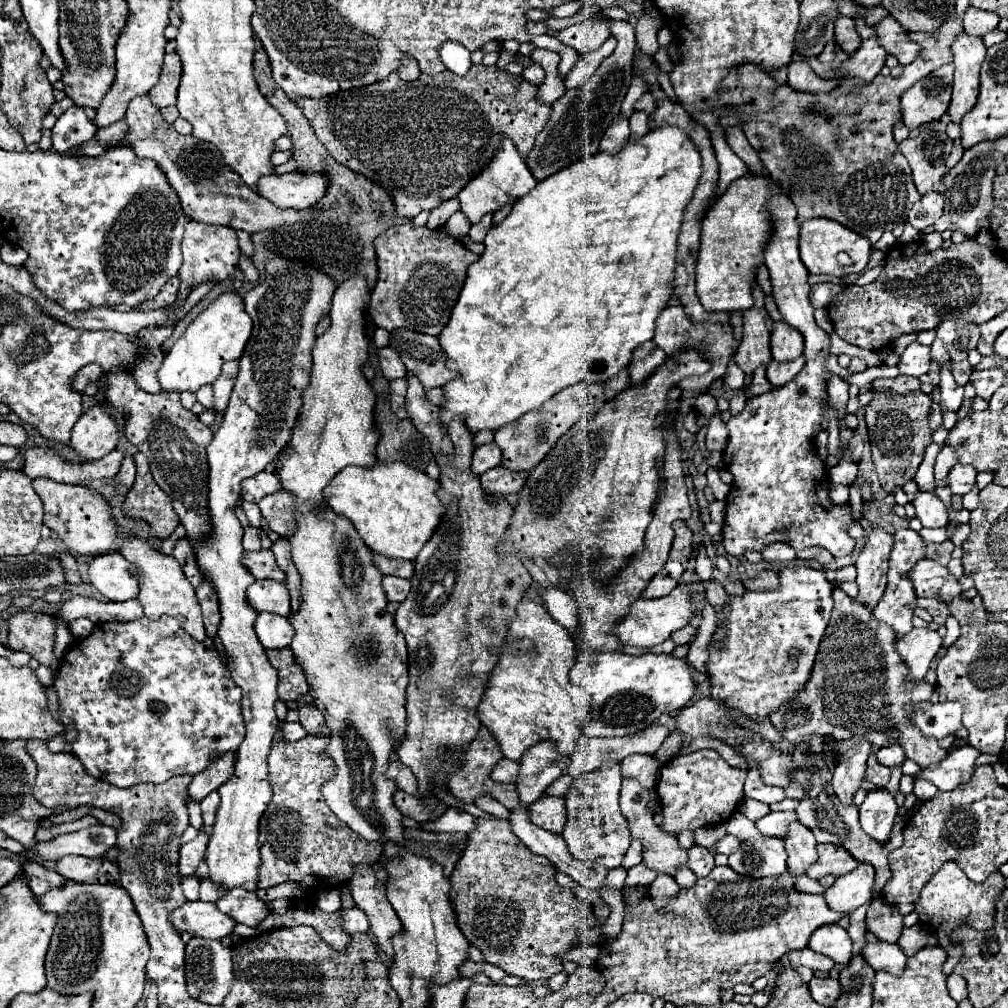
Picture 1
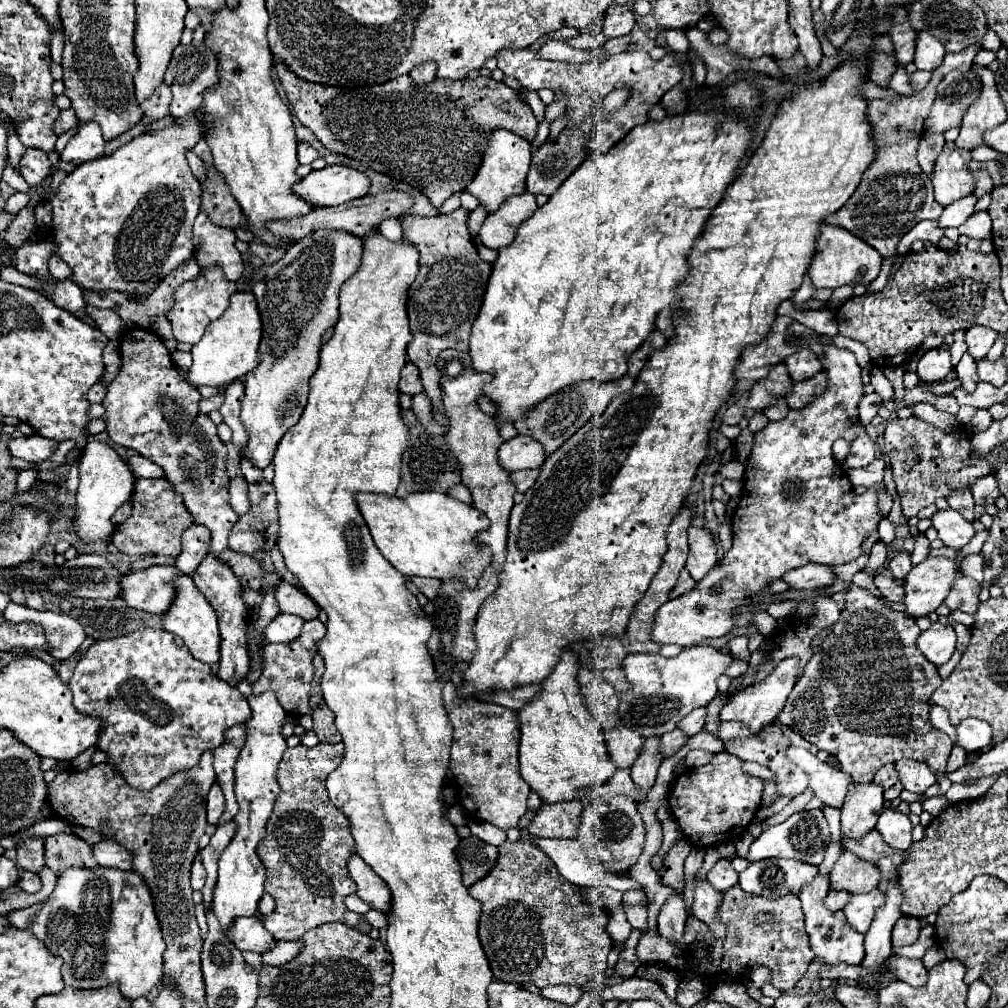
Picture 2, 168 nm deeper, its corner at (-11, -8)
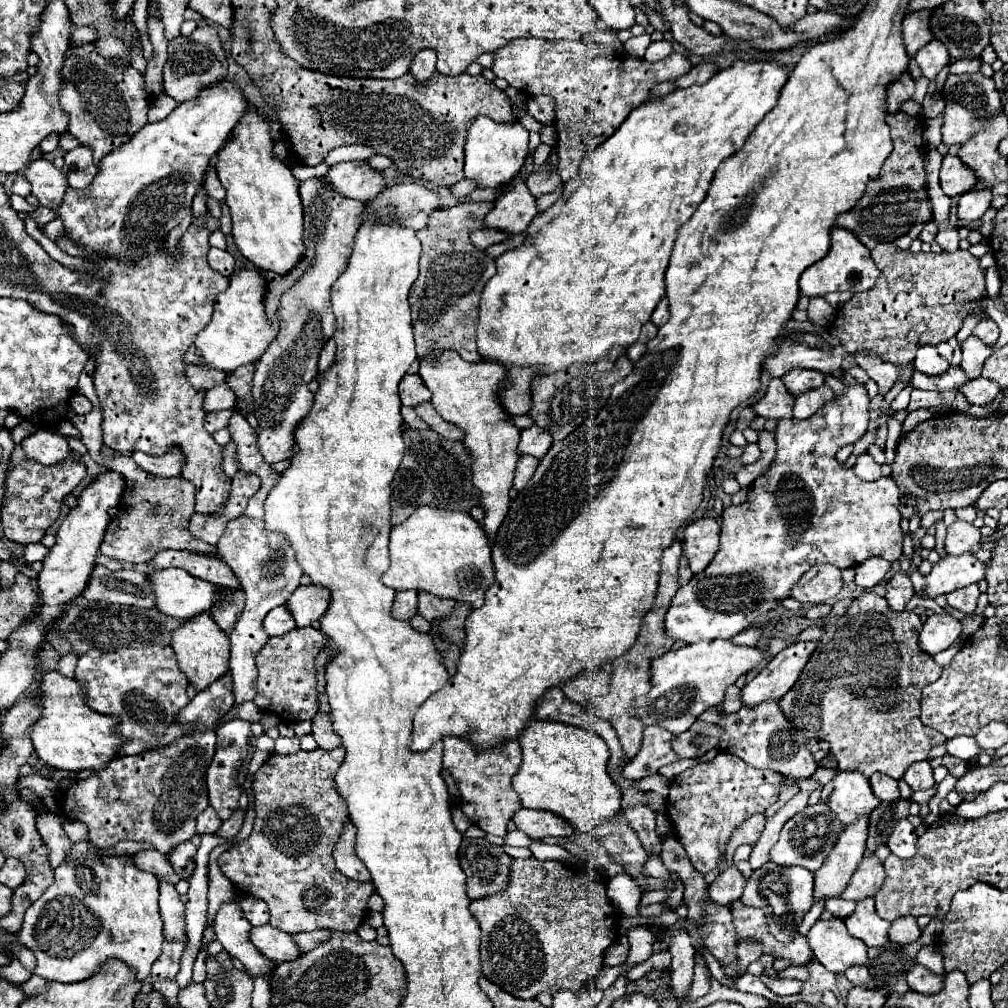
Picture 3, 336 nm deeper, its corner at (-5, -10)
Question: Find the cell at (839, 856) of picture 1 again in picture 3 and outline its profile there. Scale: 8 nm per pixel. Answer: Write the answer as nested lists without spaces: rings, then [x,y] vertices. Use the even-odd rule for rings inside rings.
[[[872,854],[872,856],[864,856],[862,862],[858,864],[858,870],[854,870],[846,890],[840,894],[840,898],[844,900],[862,900],[862,898],[868,898],[868,896],[874,896],[882,882],[884,882],[884,868],[882,868],[882,862]]]

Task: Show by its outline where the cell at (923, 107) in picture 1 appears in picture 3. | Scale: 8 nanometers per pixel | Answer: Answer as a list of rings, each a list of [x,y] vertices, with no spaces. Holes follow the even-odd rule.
[[[952,74],[952,76],[948,76],[944,90],[942,90],[942,98],[946,102],[946,108],[940,114],[942,116],[942,142],[946,146],[966,142],[970,136],[974,136],[978,130],[984,128],[984,124],[990,116],[994,116],[1002,108],[994,80],[986,78],[982,74]]]

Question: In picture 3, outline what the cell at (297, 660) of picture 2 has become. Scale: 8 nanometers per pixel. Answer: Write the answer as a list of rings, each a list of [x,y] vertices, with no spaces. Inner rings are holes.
[[[294,628],[288,634],[270,638],[264,648],[256,656],[258,674],[258,694],[254,698],[256,706],[266,712],[274,712],[284,720],[310,720],[318,712],[318,696],[316,696],[316,670],[314,658],[324,648],[326,638],[320,630]]]

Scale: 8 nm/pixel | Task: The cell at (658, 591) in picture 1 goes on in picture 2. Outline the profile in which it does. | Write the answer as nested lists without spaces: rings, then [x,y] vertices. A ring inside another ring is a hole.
[[[682,570],[680,572],[680,578],[678,578],[678,582],[676,582],[676,586],[674,586],[674,590],[670,592],[670,598],[676,598],[676,596],[682,596],[684,592],[688,592],[688,590],[692,590],[696,586],[696,582],[692,580],[692,576],[686,572],[686,570]]]

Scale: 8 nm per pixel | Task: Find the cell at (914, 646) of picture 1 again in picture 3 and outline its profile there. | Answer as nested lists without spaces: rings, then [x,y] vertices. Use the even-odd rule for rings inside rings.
[[[932,614],[918,638],[920,650],[924,650],[930,656],[936,656],[938,652],[946,650],[958,636],[960,636],[960,622],[950,614]]]

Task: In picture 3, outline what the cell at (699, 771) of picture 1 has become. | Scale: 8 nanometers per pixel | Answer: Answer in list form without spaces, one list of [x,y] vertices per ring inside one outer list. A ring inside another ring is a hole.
[[[720,752],[714,760],[698,762],[670,784],[668,816],[698,872],[706,874],[716,868],[730,834],[742,820],[756,812],[764,812],[778,800],[780,782],[786,782],[786,778],[772,770],[752,768],[734,754]]]

